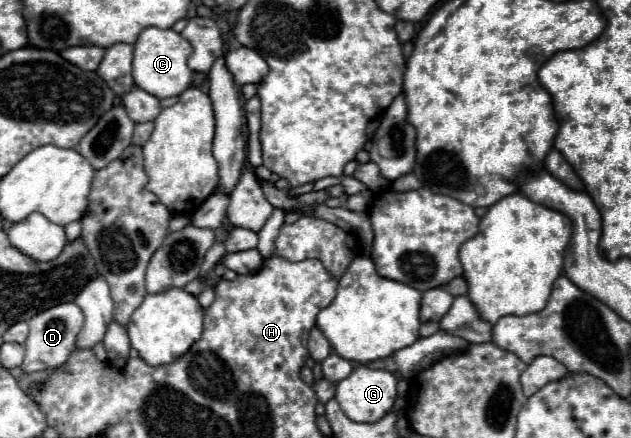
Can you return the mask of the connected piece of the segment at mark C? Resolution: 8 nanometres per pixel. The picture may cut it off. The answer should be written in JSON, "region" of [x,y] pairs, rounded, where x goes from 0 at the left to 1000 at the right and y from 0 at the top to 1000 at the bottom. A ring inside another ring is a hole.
{"region":[[[231,62],[212,103],[212,135],[209,135],[212,189],[250,226],[285,217],[292,203],[298,203],[304,194],[307,162],[298,158],[298,148],[295,148],[301,121],[304,121],[304,107],[285,75],[279,75],[273,66]]]}

